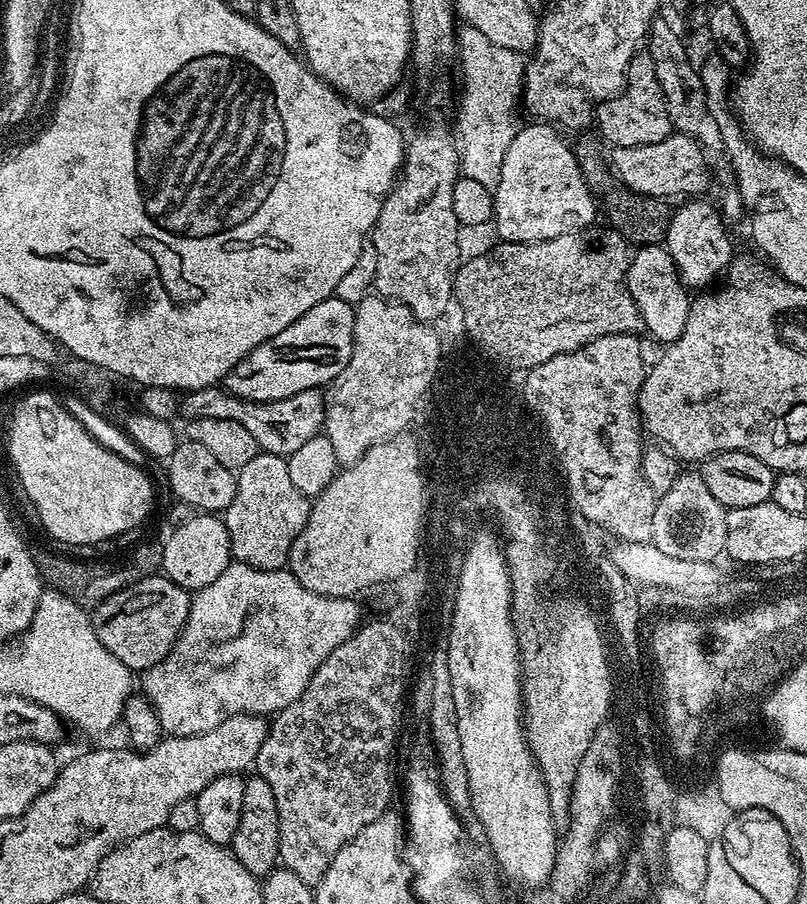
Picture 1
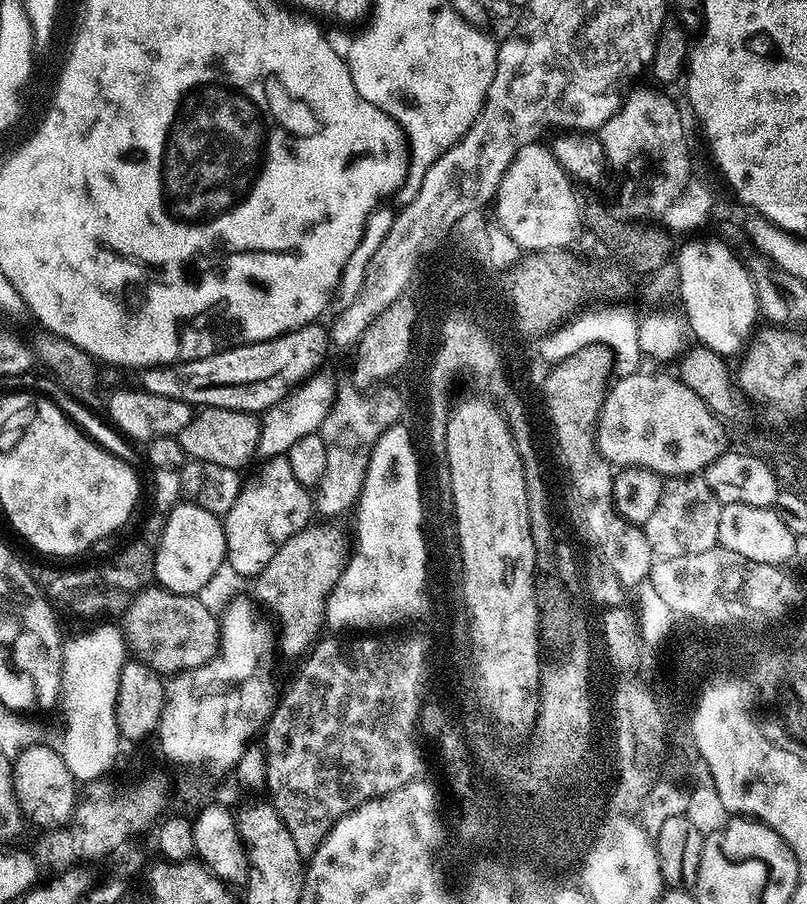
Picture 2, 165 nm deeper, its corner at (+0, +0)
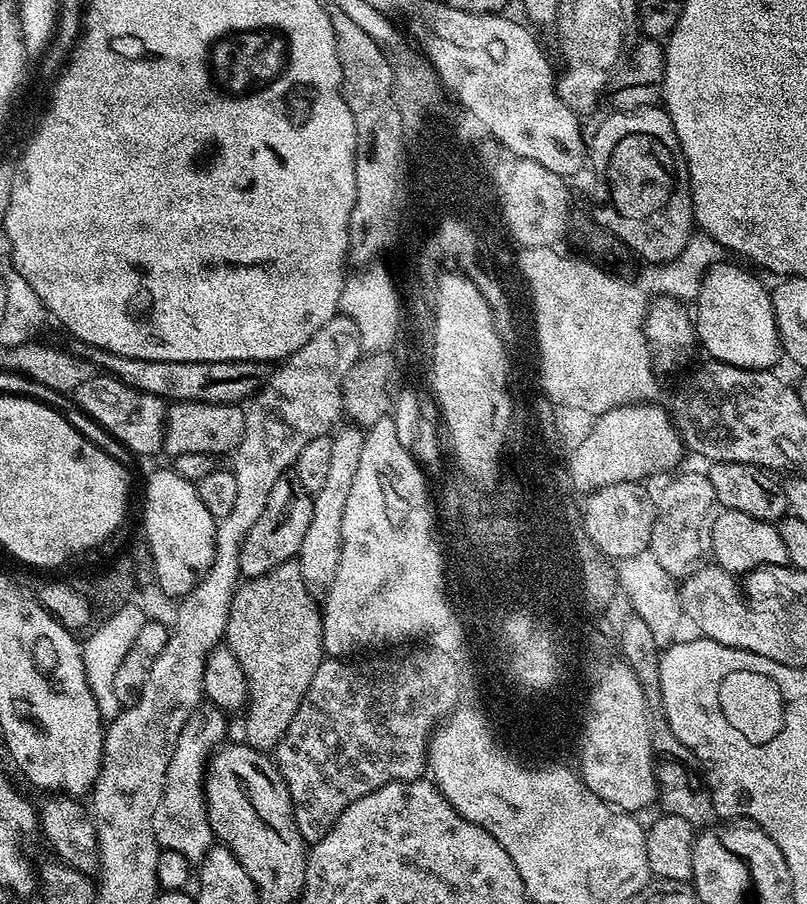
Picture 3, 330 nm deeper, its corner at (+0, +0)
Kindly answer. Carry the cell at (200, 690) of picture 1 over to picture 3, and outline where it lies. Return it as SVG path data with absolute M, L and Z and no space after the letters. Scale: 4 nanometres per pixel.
M201 706L188 719L182 734L178 734L178 746L174 746L174 754L170 758L170 766L166 770L164 793L158 802L158 810L154 810L154 818L152 819L154 838L160 843L161 849L178 850L178 854L182 854L187 860L193 862L203 860L214 843L208 807L204 797L204 777L213 752L225 743L226 737L224 735L228 732L228 724L224 719L226 719L225 713L215 706Z

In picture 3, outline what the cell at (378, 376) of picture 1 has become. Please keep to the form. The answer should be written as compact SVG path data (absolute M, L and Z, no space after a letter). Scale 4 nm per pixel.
M344 426L332 436L334 450L330 454L330 471L326 473L326 486L322 486L322 490L312 496L310 530L306 530L306 538L302 538L298 563L304 581L316 590L326 590L338 574L342 554L342 514L346 514L350 486L354 486L354 474L358 474L364 434L365 429L359 426Z

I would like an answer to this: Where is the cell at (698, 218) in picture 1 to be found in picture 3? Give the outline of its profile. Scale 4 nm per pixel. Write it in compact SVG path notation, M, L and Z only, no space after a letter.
M721 262L713 264L704 273L700 283L700 292L694 301L694 323L698 344L701 349L708 351L711 359L721 360L724 364L738 366L739 368L758 368L761 370L772 370L776 363L782 360L782 349L780 346L780 335L776 325L776 315L772 305L772 293L766 287L760 285L756 276L751 276L744 268L736 264Z

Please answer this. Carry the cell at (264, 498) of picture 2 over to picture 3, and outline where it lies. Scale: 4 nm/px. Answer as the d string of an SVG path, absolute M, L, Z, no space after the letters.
M285 478L277 482L274 490L270 490L270 499L266 502L266 510L254 522L250 534L242 542L240 551L240 575L244 578L265 576L278 566L289 563L299 553L302 538L306 538L306 530L310 530L312 517L312 496L295 479Z

